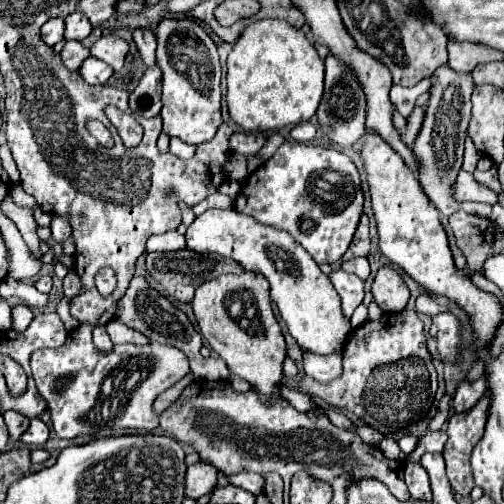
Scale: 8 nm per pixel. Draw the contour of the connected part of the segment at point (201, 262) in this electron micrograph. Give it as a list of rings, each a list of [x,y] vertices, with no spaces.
[[[178,250],[178,252],[150,252],[146,254],[146,270],[148,274],[158,280],[172,298],[176,298],[178,302],[192,302],[194,298],[194,290],[204,284],[206,280],[212,280],[216,276],[228,274],[228,272],[242,272],[242,266],[230,258],[222,258],[218,254],[198,254],[192,250]]]

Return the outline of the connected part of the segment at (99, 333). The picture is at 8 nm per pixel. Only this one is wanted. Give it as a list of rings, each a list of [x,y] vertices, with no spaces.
[[[96,326],[94,328],[93,333],[93,343],[102,354],[108,354],[108,350],[112,350],[112,340],[110,340],[110,336],[108,336],[108,332],[106,332],[106,326]]]

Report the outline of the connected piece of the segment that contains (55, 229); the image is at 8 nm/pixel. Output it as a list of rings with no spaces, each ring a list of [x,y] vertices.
[[[58,216],[52,218],[52,224],[50,224],[50,230],[52,230],[52,240],[62,244],[64,240],[68,240],[72,236],[72,224],[68,220],[62,220]]]

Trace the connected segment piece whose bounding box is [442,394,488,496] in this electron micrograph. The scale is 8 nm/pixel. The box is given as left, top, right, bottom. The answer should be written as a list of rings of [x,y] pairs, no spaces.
[[[488,394],[464,414],[454,414],[448,420],[448,442],[442,450],[446,460],[446,472],[454,492],[460,496],[468,496],[474,488],[472,470],[470,470],[470,452],[476,442],[484,434],[486,424],[486,410],[488,410]]]

